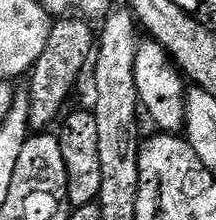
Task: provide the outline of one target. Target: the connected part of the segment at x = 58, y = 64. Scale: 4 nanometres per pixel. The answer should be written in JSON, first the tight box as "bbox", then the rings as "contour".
{"bbox":[29,16,97,132],"contour":[[[63,16],[52,25],[51,42],[47,45],[43,59],[29,71],[29,79],[31,78],[29,120],[32,131],[43,132],[51,128],[51,125],[54,127],[68,109],[67,101],[70,100],[83,69],[86,66],[88,69],[89,59],[97,50],[97,34],[94,29],[91,31],[90,25],[92,26],[90,21],[79,16]]]}

